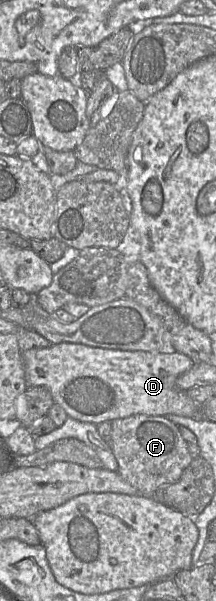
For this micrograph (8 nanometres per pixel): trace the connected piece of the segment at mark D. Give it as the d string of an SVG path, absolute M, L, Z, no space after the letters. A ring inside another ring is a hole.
M62 342L45 348L33 348L22 352L27 386L46 387L55 403L59 404L73 419L98 425L105 421L127 418L132 415L151 416L180 415L194 418L200 406L180 390L176 381L180 375L194 366L190 357L166 346L158 352L125 351L91 347L79 343Z

